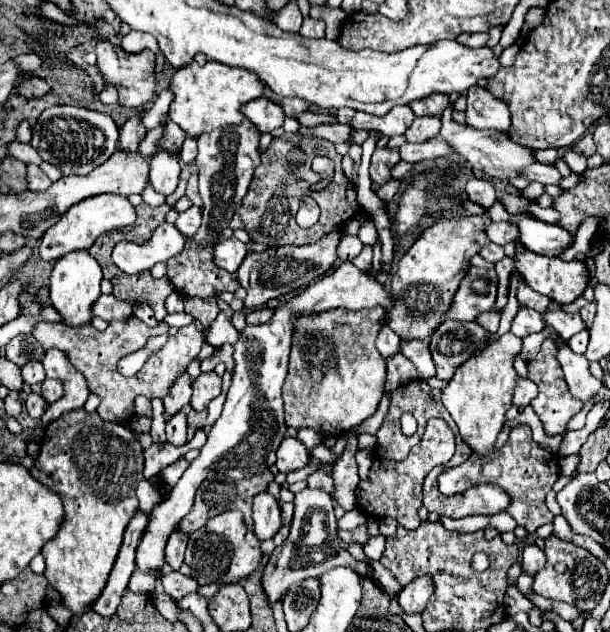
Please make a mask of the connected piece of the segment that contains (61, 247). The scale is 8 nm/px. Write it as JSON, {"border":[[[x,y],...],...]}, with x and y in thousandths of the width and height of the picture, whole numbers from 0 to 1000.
{"border":[[[189,305],[152,309],[146,315],[136,315],[123,324],[116,324],[110,331],[110,337],[100,343],[100,350],[90,353],[87,359],[80,359],[80,366],[67,378],[64,403],[67,403],[70,413],[90,413],[113,397],[146,394],[162,372],[169,372],[175,366],[185,366],[185,362],[205,362],[205,359],[218,356],[221,347],[225,347],[221,328],[211,321],[208,312],[189,309]]]}

